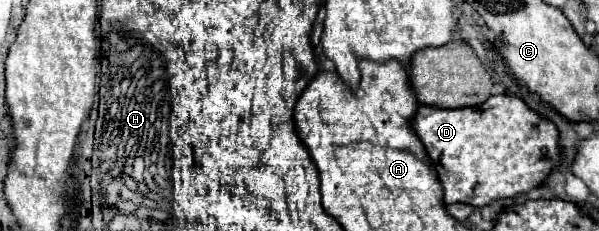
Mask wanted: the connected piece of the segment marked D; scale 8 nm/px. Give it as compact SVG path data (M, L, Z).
M490 96L482 106L456 110L420 106L418 114L414 114L414 130L418 130L418 138L422 138L426 154L430 154L430 162L434 162L434 168L438 170L438 180L444 190L442 198L446 198L446 204L462 202L470 206L484 206L492 200L516 198L522 192L538 188L560 162L556 126L530 110L518 96Z

